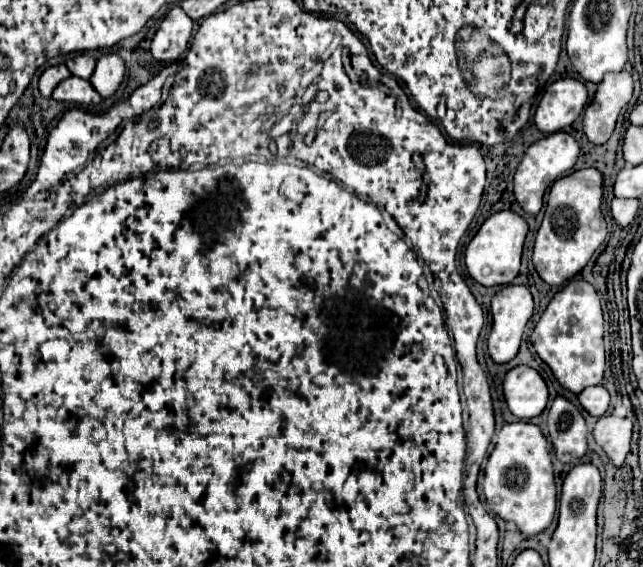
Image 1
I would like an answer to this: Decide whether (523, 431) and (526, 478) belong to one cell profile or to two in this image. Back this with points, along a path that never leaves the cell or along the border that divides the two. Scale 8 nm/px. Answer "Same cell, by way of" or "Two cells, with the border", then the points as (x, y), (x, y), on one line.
Same cell, by way of (519, 455)

